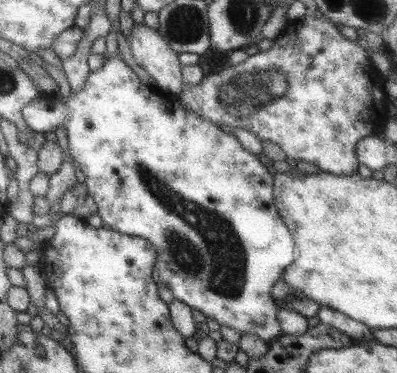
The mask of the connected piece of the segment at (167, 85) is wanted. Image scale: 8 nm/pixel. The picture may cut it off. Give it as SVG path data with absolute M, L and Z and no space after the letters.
M143 23L134 24L127 38L131 57L139 68L145 70L155 80L156 87L163 89L170 98L177 96L185 86L178 54L171 51L157 30Z

